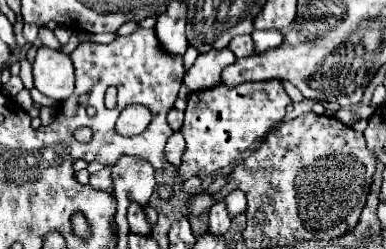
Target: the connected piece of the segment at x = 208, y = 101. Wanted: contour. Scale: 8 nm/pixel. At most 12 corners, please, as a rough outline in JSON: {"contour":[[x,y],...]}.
{"contour":[[281,80],[191,92],[177,176],[213,176],[281,124]]}

